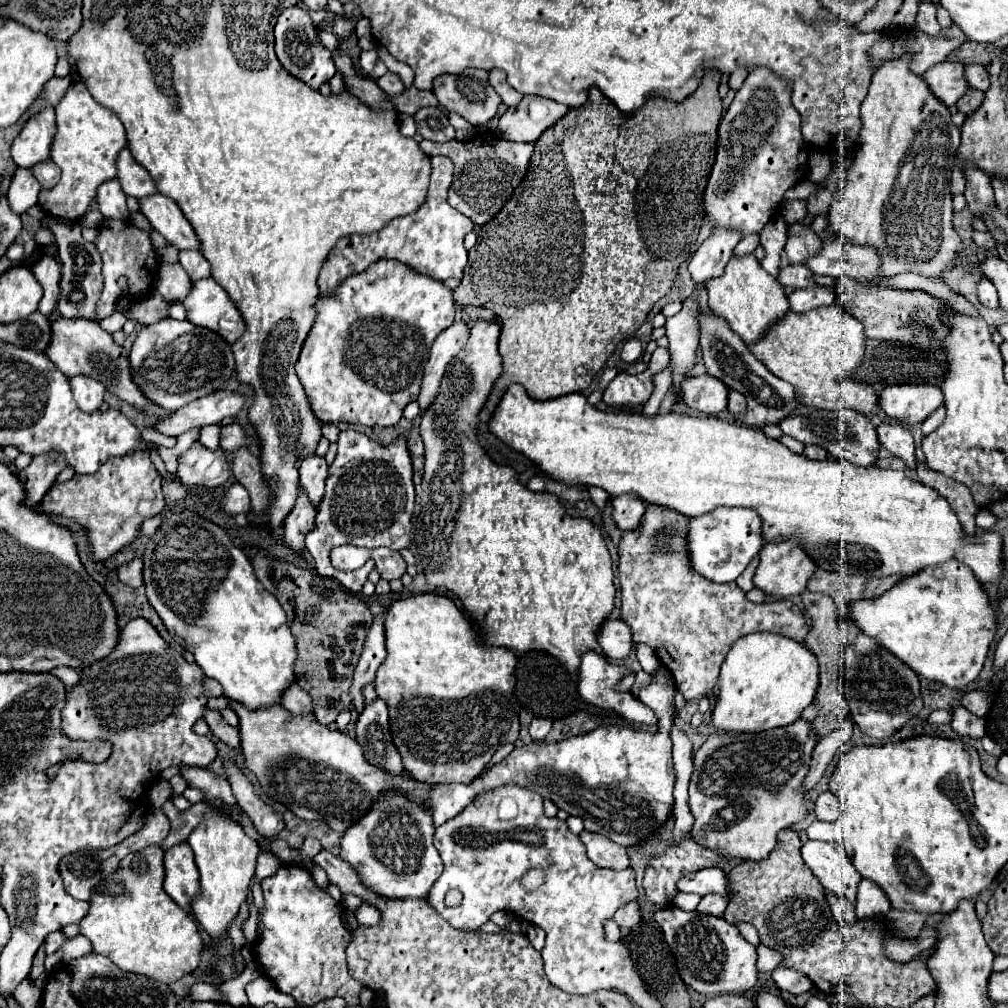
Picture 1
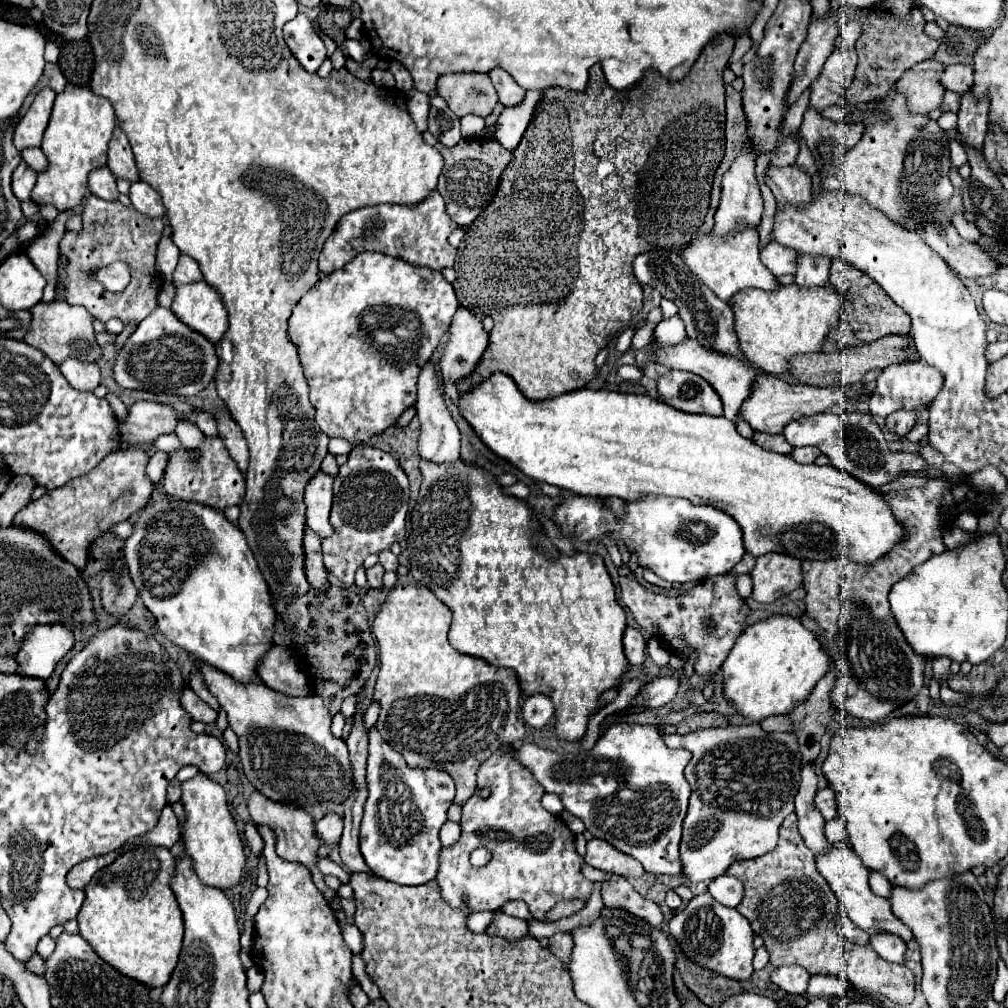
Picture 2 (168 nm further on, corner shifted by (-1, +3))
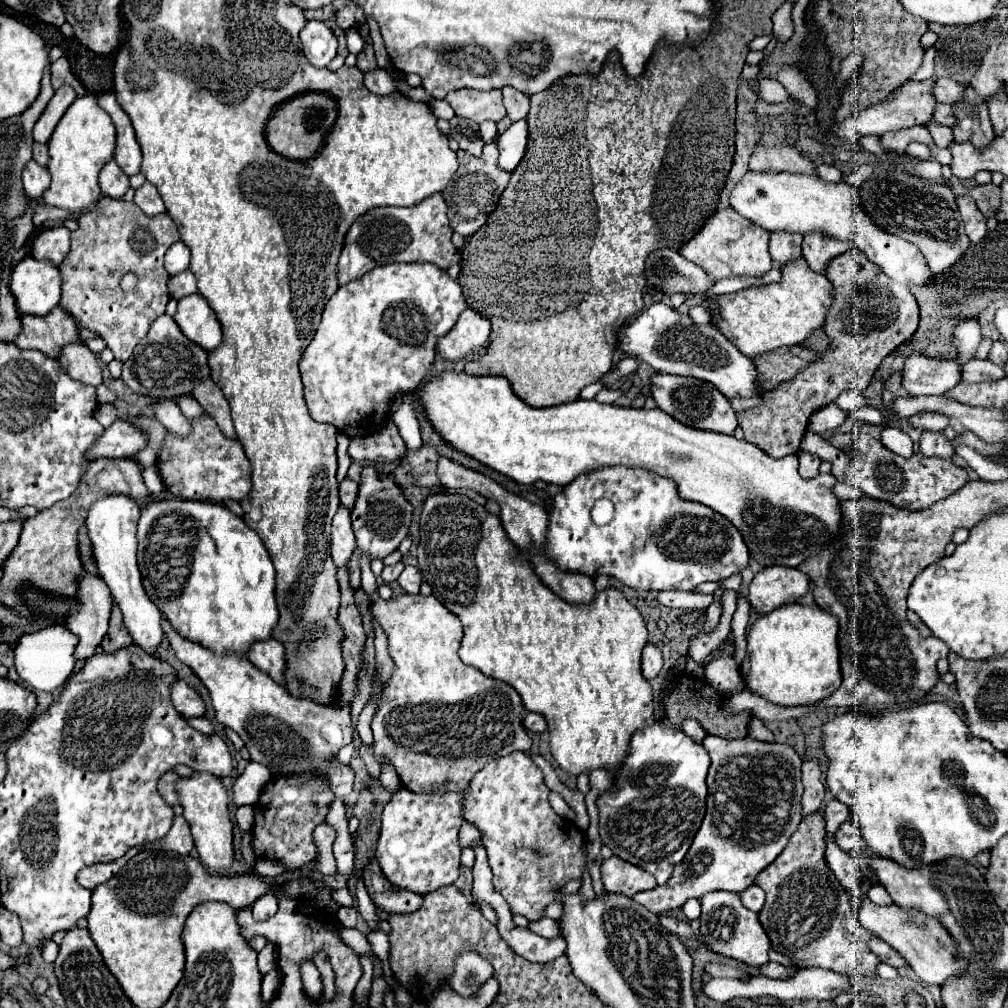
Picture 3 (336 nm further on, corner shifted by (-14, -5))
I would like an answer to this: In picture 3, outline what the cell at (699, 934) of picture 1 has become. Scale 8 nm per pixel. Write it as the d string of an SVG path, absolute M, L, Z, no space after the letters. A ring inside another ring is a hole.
M708 892L702 898L702 914L700 914L700 936L708 950L744 962L748 966L760 966L768 962L770 940L766 932L760 928L758 914L746 910L734 892Z

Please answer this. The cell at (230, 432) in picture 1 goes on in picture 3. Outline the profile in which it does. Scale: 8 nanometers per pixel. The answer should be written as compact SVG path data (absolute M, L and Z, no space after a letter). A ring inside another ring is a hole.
M180 396L180 400L176 400L180 410L184 412L184 416L188 416L190 420L198 420L204 416L204 408L192 398L192 396Z

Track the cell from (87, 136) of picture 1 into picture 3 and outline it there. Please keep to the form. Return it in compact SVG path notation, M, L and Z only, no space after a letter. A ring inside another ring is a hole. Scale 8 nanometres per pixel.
M86 94L74 100L74 104L66 110L60 124L56 126L50 146L50 160L48 160L48 172L52 176L52 184L48 192L44 192L42 200L48 206L64 208L68 212L86 212L92 208L100 198L100 186L98 186L98 172L104 164L114 160L114 148L116 148L116 128L110 120L110 116L98 106L96 98Z

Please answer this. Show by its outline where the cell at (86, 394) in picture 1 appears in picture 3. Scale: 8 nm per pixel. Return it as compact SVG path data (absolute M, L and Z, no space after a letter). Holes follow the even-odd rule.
M70 344L60 354L60 366L68 372L68 376L76 382L88 386L102 384L102 368L94 352L90 352L84 344Z

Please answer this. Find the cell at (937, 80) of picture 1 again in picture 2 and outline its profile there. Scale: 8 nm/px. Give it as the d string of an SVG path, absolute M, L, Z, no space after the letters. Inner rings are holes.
M929 58L925 62L915 64L903 72L903 76L893 84L891 92L903 92L907 100L907 110L915 114L929 114L941 104L945 94L943 86L939 84L939 76L943 74L943 64Z

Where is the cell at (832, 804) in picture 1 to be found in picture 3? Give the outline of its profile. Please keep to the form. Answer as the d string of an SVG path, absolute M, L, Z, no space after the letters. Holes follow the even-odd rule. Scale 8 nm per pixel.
M832 800L826 804L824 808L824 820L826 820L826 832L828 834L834 834L836 828L846 822L846 818L850 816L850 810L846 804L838 802L838 800Z

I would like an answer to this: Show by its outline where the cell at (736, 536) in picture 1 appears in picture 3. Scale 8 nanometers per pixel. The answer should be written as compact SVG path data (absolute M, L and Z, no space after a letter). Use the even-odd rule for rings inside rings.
M600 468L600 472L588 472L588 476L580 476L580 480L562 488L562 492L554 496L546 552L562 570L578 570L586 576L616 576L626 586L654 592L692 590L702 582L724 580L740 574L750 560L744 538L730 520L724 520L724 516L708 506L680 500L676 496L676 486L668 478L652 476L652 472L636 468ZM600 498L608 498L614 504L614 518L606 526L596 526L590 518L590 510Z

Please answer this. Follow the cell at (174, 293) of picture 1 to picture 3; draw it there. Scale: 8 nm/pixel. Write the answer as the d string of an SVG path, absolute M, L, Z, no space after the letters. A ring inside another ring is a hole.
M174 242L168 250L166 250L166 258L164 258L164 268L170 276L176 276L184 270L188 270L190 266L190 250L184 242Z

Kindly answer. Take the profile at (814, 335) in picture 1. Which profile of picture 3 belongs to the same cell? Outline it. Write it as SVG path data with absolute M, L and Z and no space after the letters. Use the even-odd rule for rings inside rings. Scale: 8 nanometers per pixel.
M804 258L796 260L792 268L782 268L782 282L752 286L734 294L720 296L720 314L722 322L720 332L750 360L784 348L798 346L806 342L816 330L822 330L826 324L828 308L834 300L834 288L826 276L812 272Z

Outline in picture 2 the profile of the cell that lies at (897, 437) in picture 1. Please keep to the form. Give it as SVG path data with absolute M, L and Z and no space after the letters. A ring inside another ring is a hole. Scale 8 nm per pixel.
M893 412L891 416L887 416L887 428L897 434L897 436L905 436L917 422L917 412Z

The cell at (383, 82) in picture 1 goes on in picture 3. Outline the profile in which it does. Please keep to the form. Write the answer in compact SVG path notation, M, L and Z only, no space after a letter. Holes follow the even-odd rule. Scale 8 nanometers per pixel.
M376 70L376 72L364 74L364 84L370 92L374 92L378 96L388 96L388 94L398 92L394 78L386 70Z

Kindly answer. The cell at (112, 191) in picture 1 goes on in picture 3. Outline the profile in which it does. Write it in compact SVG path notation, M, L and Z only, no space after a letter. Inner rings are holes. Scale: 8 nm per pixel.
M112 160L108 162L102 170L100 170L100 188L104 196L112 196L114 200L120 200L126 190L130 188L128 176L124 176L124 172L120 170L120 166Z

